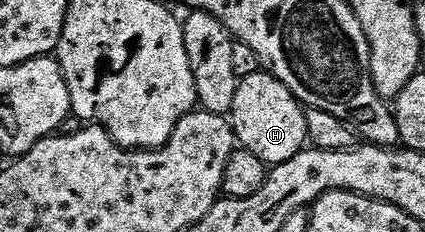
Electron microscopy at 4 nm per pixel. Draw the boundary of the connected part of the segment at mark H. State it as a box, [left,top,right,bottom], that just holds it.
[231,71,307,167]

